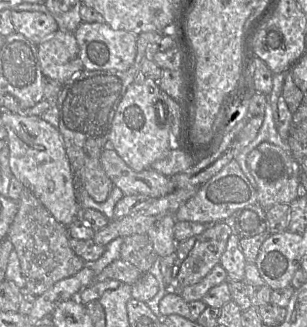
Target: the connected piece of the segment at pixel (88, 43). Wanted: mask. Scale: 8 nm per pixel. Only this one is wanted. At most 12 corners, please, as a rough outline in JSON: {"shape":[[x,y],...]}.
{"shape":[[105,22],[74,32],[87,71],[126,71],[137,36]]}

